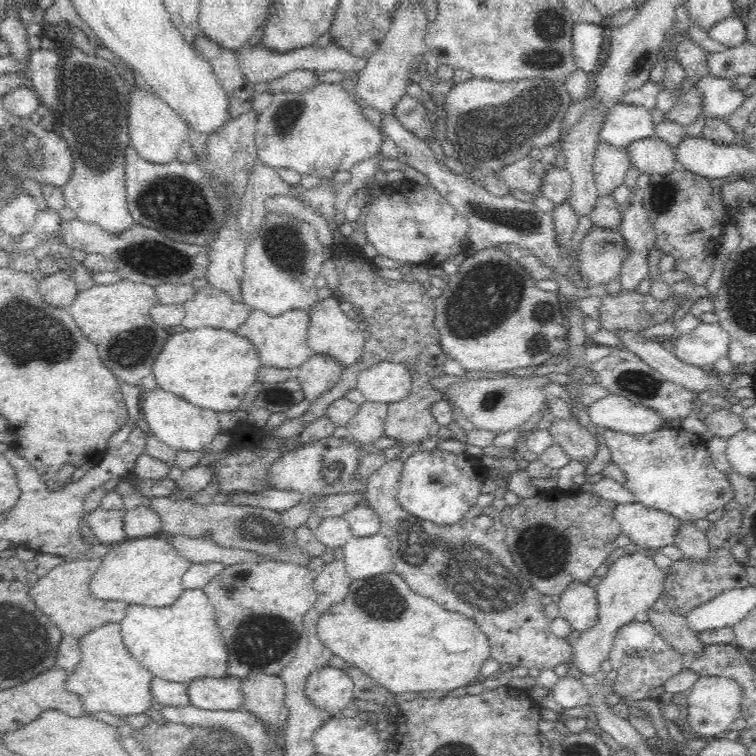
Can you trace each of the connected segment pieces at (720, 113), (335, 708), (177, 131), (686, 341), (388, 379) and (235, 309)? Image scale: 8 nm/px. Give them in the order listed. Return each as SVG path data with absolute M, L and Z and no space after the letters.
M712 73L702 75L694 87L702 95L705 117L725 118L747 98L741 90L734 88L733 81L716 77Z
M329 665L310 674L305 693L310 702L332 717L341 714L355 698L354 684L349 675Z
M134 88L128 104L128 134L129 144L140 158L154 164L168 164L177 160L179 150L187 142L187 124L160 97Z
M699 322L698 327L690 333L673 339L674 356L678 360L695 366L712 369L715 362L729 351L729 335L715 324Z
M379 362L360 370L356 376L356 387L366 401L387 405L406 398L412 382L412 374L402 362Z
M210 284L196 289L194 296L181 305L185 311L181 325L186 330L210 327L237 332L252 312L244 302L232 301L228 293Z

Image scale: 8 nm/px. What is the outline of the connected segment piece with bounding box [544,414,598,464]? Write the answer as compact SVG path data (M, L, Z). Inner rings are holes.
M551 414L544 416L546 419L553 419L547 427L552 435L553 442L560 445L564 449L564 453L568 455L570 464L574 460L592 460L598 450L598 435L591 435L585 426L580 425L576 419L562 420L555 418Z

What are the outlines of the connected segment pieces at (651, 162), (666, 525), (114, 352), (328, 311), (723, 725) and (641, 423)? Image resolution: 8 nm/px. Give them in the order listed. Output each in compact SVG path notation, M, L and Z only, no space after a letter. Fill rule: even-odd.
M652 135L632 144L626 148L632 167L648 176L667 176L675 172L676 157L668 143Z
M636 501L616 505L613 515L621 526L621 533L628 536L638 549L651 553L668 544L674 545L682 521Z
M122 279L78 292L69 310L84 336L97 346L106 368L118 380L140 387L142 379L151 373L170 333L169 329L152 321L151 311L158 303L157 294L151 286Z
M336 297L316 301L310 312L308 345L312 353L328 355L338 360L342 368L354 366L365 347L365 331L360 330L358 321L350 320L342 310Z
M700 677L688 695L688 724L690 732L703 740L723 737L730 731L730 725L741 716L740 706L743 700L742 688L730 678Z
M611 394L593 402L588 416L598 431L615 430L632 435L645 435L664 426L661 414L625 396Z

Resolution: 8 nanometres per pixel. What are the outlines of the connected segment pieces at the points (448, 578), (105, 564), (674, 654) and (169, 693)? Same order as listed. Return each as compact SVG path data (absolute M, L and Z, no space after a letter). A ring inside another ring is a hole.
M388 461L379 470L367 478L367 490L363 503L372 507L379 516L381 533L390 541L390 552L394 561L393 572L406 581L406 584L426 598L431 598L446 610L460 612L472 619L480 630L489 638L490 657L498 663L511 664L512 667L537 668L539 671L553 670L556 666L568 666L567 677L577 679L577 672L571 666L573 660L573 643L570 638L558 638L550 630L551 615L542 605L541 594L532 586L530 579L524 577L505 543L505 526L501 513L494 507L482 510L474 506L456 524L438 526L430 521L417 519L414 515L402 509L397 499L399 480L404 468L404 462ZM480 514L487 514L493 520L493 525L487 530L474 526L473 520Z
M163 536L124 539L114 543L101 557L101 565L90 581L90 592L100 600L124 600L126 604L170 606L182 596L182 577L193 563L184 558Z
M632 621L622 626L613 642L608 661L618 675L611 683L614 694L631 701L649 698L650 690L663 686L672 676L686 670L687 660L683 655L669 646L654 628L651 622Z
M108 623L80 637L82 660L74 672L68 672L66 687L81 697L85 713L104 711L123 719L146 714L153 704L162 707L190 705L187 686L152 677L140 662L131 657L120 632L120 624Z

